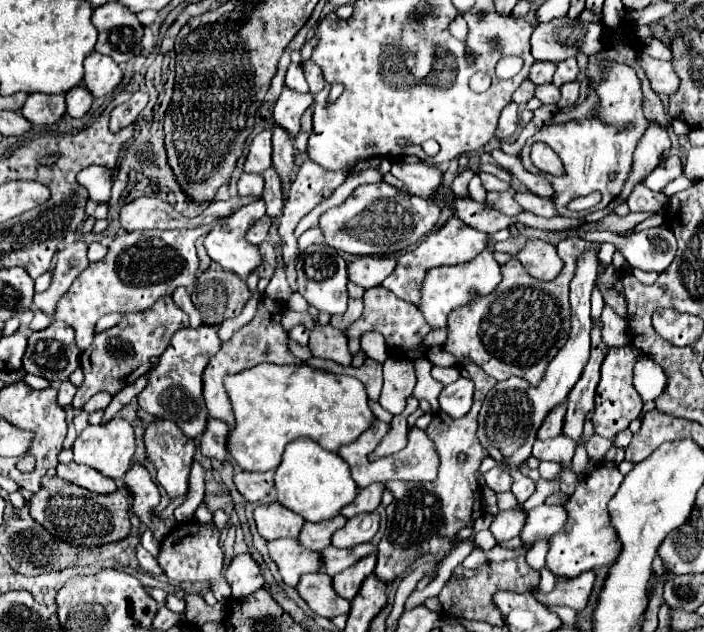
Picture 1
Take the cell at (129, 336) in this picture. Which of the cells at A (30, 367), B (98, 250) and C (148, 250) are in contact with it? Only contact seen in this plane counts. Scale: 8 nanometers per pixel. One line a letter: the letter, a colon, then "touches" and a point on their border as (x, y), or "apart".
A: touches (79, 359)
B: apart
C: touches (143, 309)

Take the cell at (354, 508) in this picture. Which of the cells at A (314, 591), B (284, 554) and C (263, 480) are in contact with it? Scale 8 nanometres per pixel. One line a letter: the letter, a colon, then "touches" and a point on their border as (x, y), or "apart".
A: apart
B: apart
C: apart

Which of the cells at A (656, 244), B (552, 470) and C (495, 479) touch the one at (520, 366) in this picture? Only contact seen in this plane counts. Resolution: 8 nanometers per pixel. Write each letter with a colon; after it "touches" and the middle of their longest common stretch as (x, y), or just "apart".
A: touches (583, 239)
B: apart
C: apart

